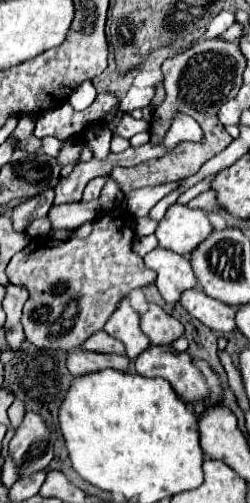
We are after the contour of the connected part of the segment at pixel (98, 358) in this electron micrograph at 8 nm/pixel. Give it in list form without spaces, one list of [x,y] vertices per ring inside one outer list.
[[[73,349],[67,355],[67,369],[71,375],[85,375],[97,369],[107,369],[107,367],[117,367],[125,371],[129,361],[121,355],[105,355],[105,353],[95,353],[95,351],[85,351],[85,349]]]

